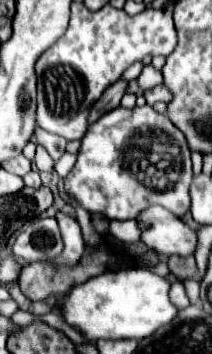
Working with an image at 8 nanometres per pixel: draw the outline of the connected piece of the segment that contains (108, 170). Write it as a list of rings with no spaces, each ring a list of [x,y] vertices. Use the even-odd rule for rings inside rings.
[[[142,106],[142,108],[114,108],[110,114],[104,114],[98,122],[94,122],[94,126],[88,126],[88,134],[82,138],[82,146],[78,152],[78,160],[74,164],[74,168],[70,170],[70,174],[64,178],[64,188],[66,192],[74,194],[74,198],[78,198],[78,202],[90,212],[90,214],[102,214],[108,220],[130,220],[130,218],[138,218],[138,214],[142,214],[144,210],[148,210],[150,206],[162,206],[166,210],[170,210],[174,216],[182,218],[188,210],[190,210],[190,184],[192,184],[192,160],[190,160],[190,150],[186,144],[184,134],[170,122],[170,118],[166,114],[158,114],[152,106]]]

